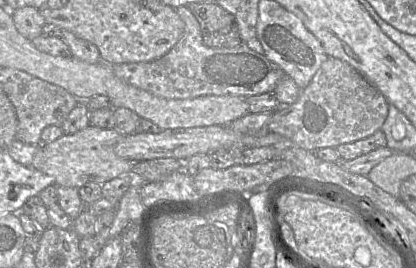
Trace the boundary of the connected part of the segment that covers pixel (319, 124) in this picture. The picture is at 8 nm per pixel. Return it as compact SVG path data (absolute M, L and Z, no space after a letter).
M328 56L308 86L301 90L296 102L281 106L272 114L267 130L286 137L298 147L316 151L320 148L337 148L371 136L382 128L388 113L388 100L371 82L347 62Z

